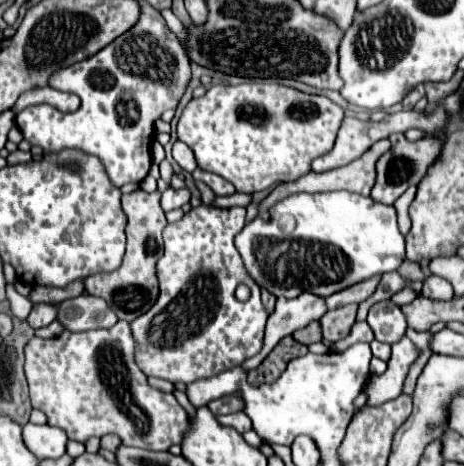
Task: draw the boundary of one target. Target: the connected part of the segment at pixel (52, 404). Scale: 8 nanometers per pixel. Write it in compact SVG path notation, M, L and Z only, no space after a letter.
M119 320L107 330L65 330L61 336L51 340L43 340L37 336L31 338L25 346L25 376L29 382L33 408L43 410L49 426L63 428L69 440L77 442L87 442L93 436L101 438L105 434L117 434L121 438L121 444L145 450L169 450L173 444L181 444L191 428L187 412L181 408L173 394L153 388L147 382L147 376L135 364L133 352L135 340L129 322L125 320Z

